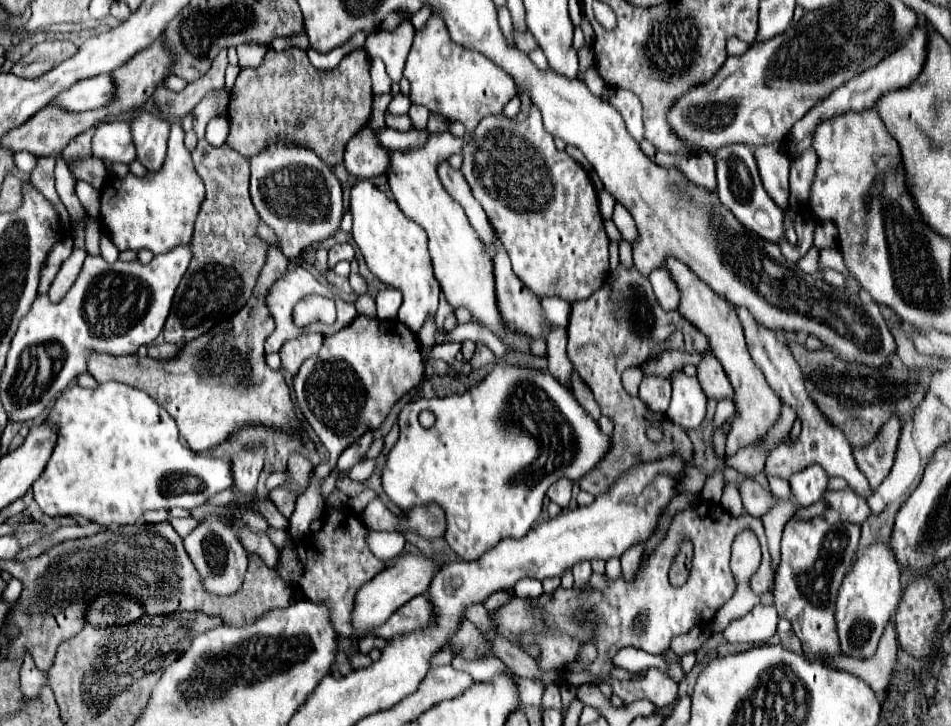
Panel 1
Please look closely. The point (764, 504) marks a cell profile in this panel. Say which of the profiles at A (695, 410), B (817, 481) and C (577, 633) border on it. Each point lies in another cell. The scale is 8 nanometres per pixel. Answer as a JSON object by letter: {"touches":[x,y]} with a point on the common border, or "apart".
{"A":"apart","B":"apart","C":{"touches":[751,515]}}

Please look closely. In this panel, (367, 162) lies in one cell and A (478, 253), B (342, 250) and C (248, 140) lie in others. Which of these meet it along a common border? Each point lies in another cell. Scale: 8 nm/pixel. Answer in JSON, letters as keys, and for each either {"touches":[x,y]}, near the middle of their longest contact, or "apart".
{"A":{"touches":[389,162]},"B":"apart","C":{"touches":[349,140]}}

